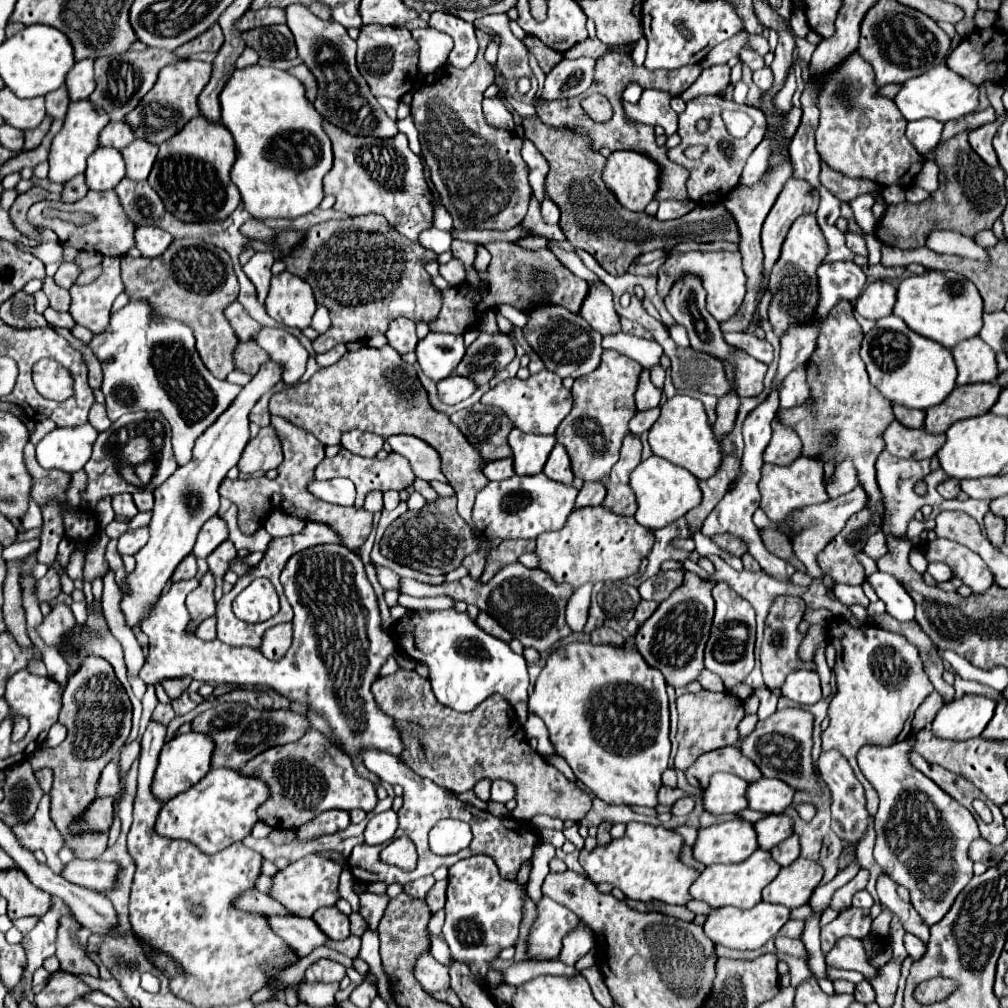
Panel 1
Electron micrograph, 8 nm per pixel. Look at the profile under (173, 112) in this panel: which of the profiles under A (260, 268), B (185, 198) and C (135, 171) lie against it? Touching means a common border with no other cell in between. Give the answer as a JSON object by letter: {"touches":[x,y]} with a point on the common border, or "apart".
{"A":"apart","B":{"touches":[179,130]},"C":{"touches":[147,141]}}

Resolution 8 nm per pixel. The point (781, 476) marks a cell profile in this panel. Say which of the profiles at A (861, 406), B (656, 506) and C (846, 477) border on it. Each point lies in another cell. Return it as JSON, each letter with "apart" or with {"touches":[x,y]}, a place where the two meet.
{"A":{"touches":[814,458]},"B":"apart","C":{"touches":[826,490]}}

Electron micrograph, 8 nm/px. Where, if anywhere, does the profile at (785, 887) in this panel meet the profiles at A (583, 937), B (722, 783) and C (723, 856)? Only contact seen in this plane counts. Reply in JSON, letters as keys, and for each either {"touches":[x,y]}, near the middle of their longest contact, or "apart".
{"A":"apart","B":"apart","C":"apart"}

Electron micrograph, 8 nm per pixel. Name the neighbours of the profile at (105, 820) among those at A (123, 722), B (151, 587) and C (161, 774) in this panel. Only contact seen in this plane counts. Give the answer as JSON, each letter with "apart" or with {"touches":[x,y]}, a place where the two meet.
{"A":{"touches":[77,817]},"B":"apart","C":"apart"}

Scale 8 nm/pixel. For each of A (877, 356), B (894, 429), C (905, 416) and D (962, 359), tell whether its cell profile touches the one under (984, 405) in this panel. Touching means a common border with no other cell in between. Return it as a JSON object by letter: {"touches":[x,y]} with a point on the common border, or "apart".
{"A":{"touches":[942,401]},"B":{"touches":[932,434]},"C":{"touches":[924,418]},"D":{"touches":[974,383]}}

